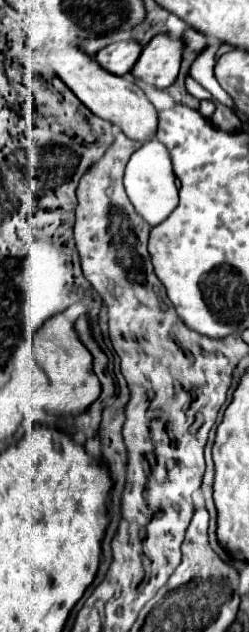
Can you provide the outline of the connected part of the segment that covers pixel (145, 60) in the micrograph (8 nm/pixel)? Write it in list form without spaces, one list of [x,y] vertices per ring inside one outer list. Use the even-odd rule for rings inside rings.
[[[159,33],[145,45],[131,73],[147,83],[153,83],[165,89],[179,75],[179,67],[183,61],[183,49],[185,49],[185,43],[181,37]]]

